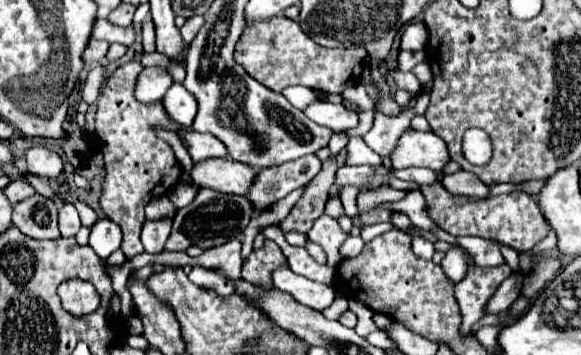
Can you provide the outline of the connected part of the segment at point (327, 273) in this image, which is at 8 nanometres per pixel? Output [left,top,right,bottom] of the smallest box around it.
[266,230,337,286]

